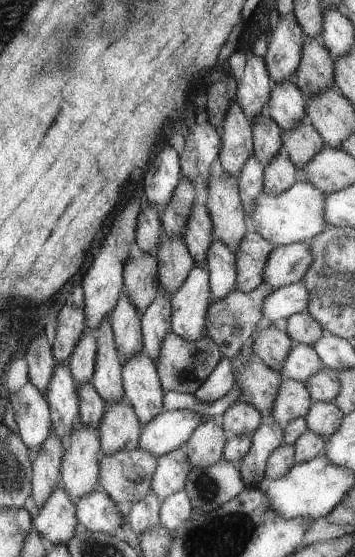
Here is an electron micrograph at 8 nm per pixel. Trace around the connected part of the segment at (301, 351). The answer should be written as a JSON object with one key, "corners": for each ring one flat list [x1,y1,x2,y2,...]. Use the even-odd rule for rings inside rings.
{"corners":[[295,344,285,363,281,366,280,374,283,378,291,378,307,385,308,379,323,367,323,362,315,347]]}

